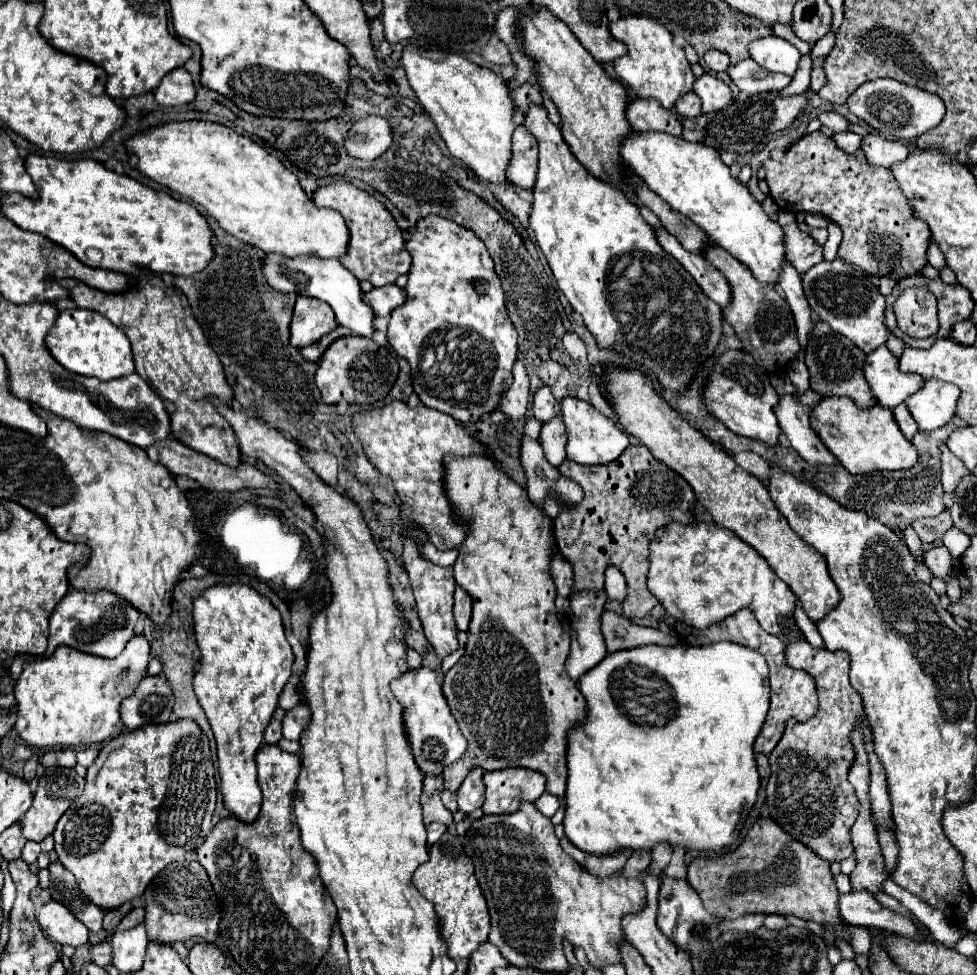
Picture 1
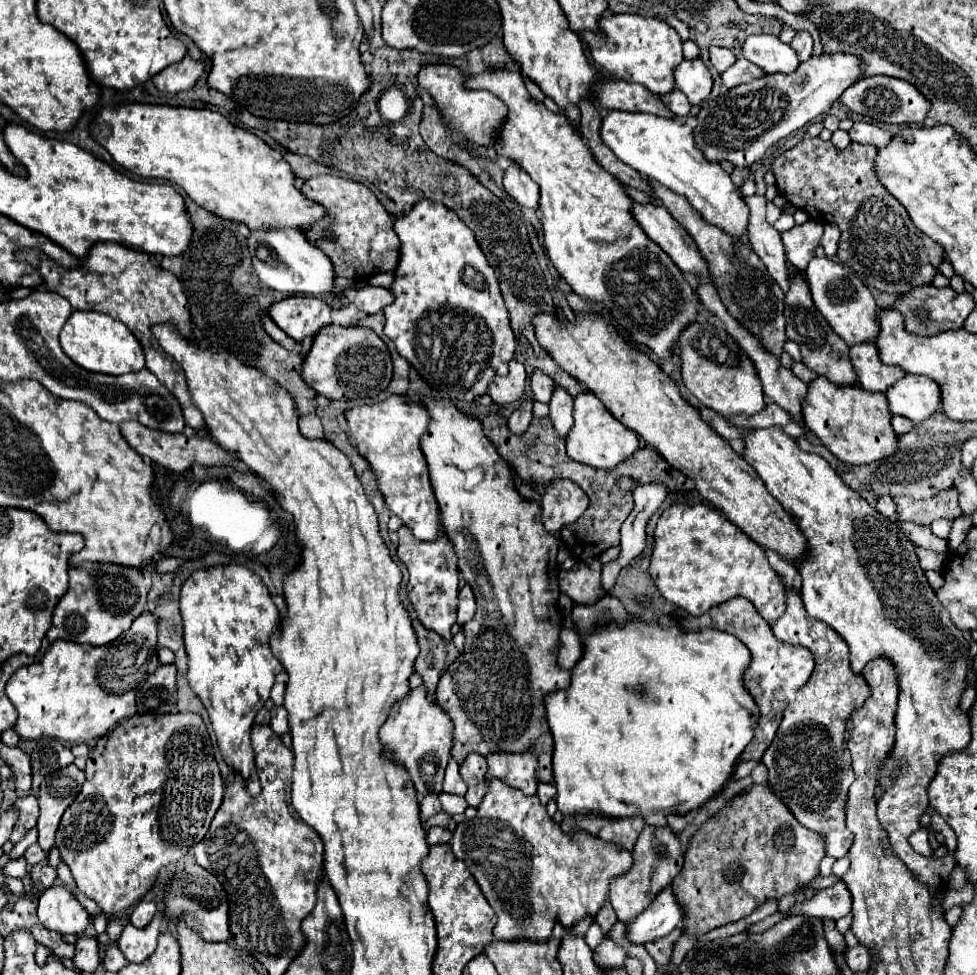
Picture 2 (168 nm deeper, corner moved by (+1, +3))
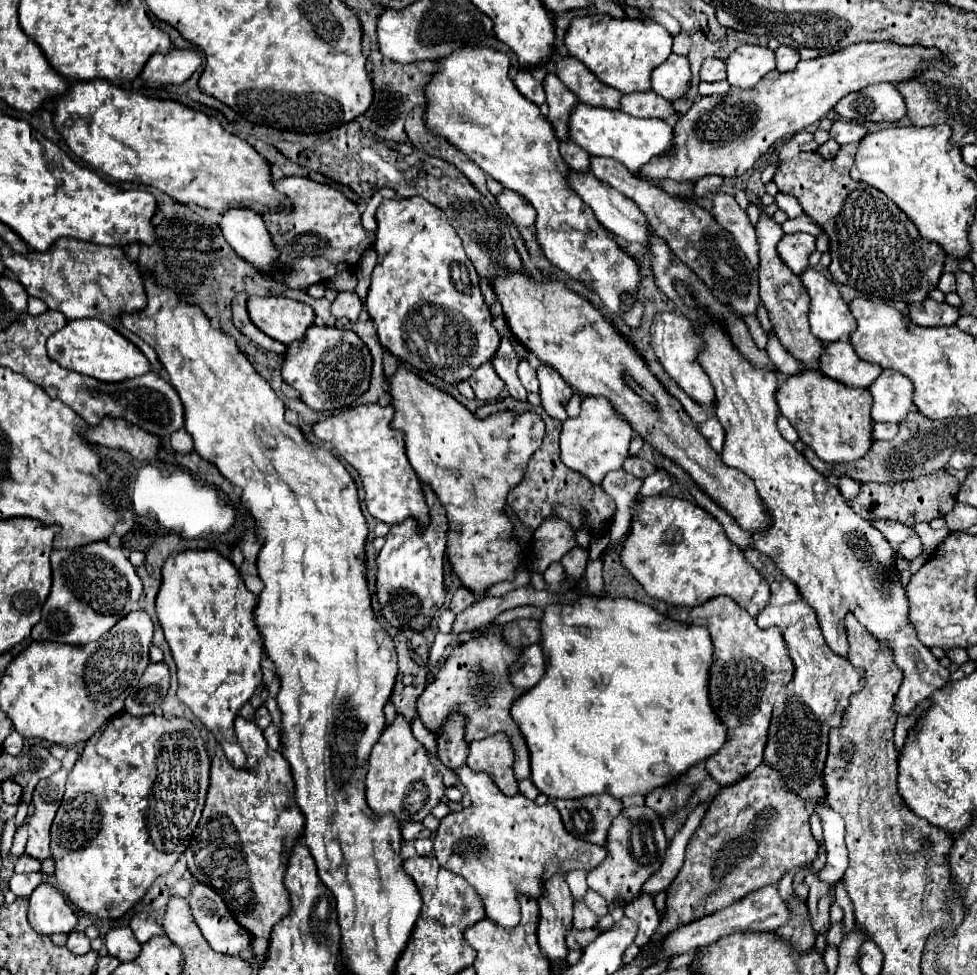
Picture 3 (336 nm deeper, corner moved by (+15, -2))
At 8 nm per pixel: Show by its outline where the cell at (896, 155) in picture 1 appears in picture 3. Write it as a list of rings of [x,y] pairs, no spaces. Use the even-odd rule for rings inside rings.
[[[836,120],[836,122],[832,124],[832,130],[830,130],[830,138],[836,140],[838,144],[860,142],[866,134],[868,134],[868,130],[866,130],[862,124],[842,122],[842,120]]]

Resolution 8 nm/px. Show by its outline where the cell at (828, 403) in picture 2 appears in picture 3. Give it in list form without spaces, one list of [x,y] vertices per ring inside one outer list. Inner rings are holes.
[[[804,370],[788,376],[780,384],[776,402],[780,414],[784,414],[798,432],[798,438],[828,464],[854,462],[872,448],[872,396],[868,390],[848,390],[848,386],[840,386],[840,382],[820,372]]]

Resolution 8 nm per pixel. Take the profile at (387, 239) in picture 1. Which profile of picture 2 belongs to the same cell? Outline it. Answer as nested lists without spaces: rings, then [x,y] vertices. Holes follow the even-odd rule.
[[[318,175],[304,181],[302,193],[326,209],[326,217],[306,229],[306,239],[330,257],[338,277],[356,279],[370,271],[394,271],[400,257],[400,239],[392,229],[394,219],[368,187],[334,175]],[[356,259],[360,263],[360,271],[356,267]]]

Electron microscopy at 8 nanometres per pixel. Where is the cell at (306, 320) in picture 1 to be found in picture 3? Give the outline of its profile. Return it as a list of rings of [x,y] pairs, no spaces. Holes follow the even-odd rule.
[[[284,296],[278,298],[248,298],[248,312],[252,322],[270,338],[292,344],[304,338],[306,328],[314,324],[314,308]]]

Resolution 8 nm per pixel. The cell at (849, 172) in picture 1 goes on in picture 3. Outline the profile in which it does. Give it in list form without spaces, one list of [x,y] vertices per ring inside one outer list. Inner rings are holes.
[[[858,144],[840,146],[838,154],[830,160],[822,158],[818,152],[800,152],[790,160],[780,160],[772,180],[778,186],[778,192],[792,194],[800,202],[804,214],[810,216],[828,234],[832,256],[832,264],[828,270],[836,282],[880,300],[922,302],[928,296],[928,292],[936,288],[946,254],[934,242],[924,242],[916,226],[912,226],[912,222],[908,220],[908,216],[898,206],[894,206],[894,202],[888,200],[880,190],[850,178],[856,148]]]

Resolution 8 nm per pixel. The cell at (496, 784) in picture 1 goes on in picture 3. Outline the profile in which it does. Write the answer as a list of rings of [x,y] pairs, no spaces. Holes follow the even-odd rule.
[[[496,734],[480,742],[470,744],[468,766],[474,772],[486,772],[502,794],[514,796],[518,792],[518,782],[512,772],[514,746],[506,734]]]

